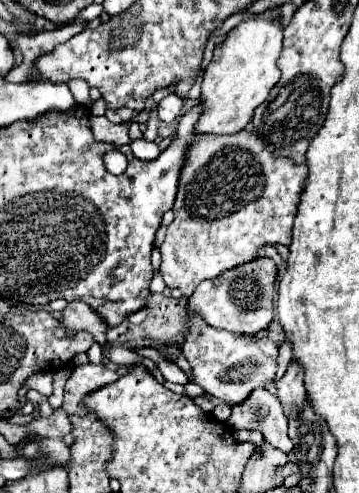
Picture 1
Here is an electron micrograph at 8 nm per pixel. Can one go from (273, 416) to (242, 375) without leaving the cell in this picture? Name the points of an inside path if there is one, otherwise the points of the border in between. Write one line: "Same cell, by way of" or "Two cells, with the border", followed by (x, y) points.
Two cells, with the border (232, 406), (234, 404), (241, 404), (256, 388), (266, 388)

